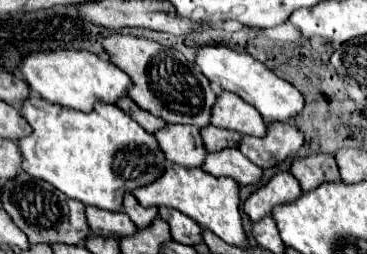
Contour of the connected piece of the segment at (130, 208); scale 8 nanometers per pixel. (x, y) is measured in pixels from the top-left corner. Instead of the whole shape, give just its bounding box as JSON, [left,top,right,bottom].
[124,194,158,230]

